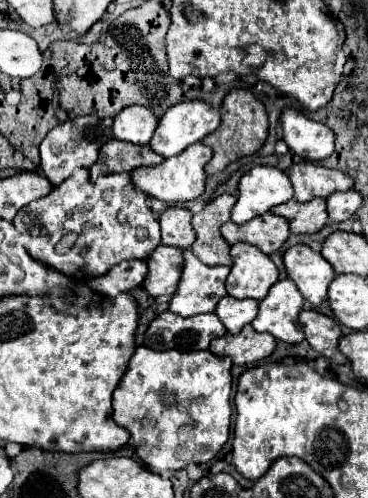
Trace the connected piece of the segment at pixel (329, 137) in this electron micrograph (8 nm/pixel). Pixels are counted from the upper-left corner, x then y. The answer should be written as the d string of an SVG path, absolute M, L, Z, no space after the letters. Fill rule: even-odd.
M292 107L282 111L280 121L284 125L284 141L302 159L322 161L334 153L334 131L324 123L312 121Z

